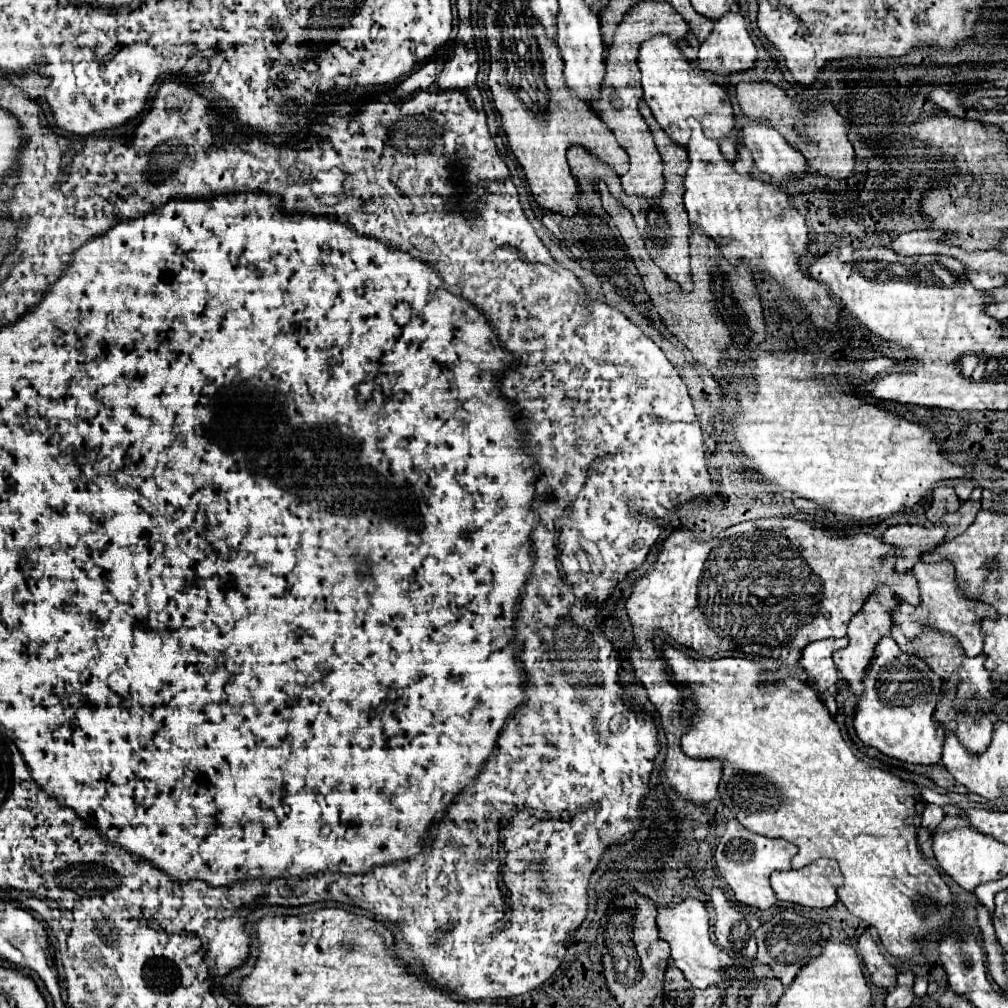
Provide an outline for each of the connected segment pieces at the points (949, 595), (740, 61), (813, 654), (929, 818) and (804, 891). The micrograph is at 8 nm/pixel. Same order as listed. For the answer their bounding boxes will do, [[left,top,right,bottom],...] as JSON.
[[893,560,997,656],[697,12,757,74],[799,637,848,716],[923,804,945,832],[771,864,843,908]]

